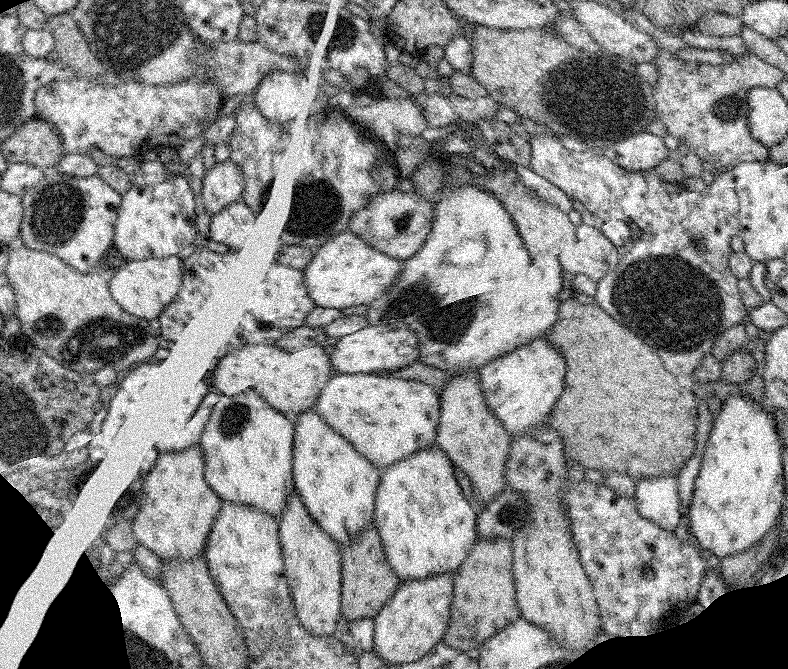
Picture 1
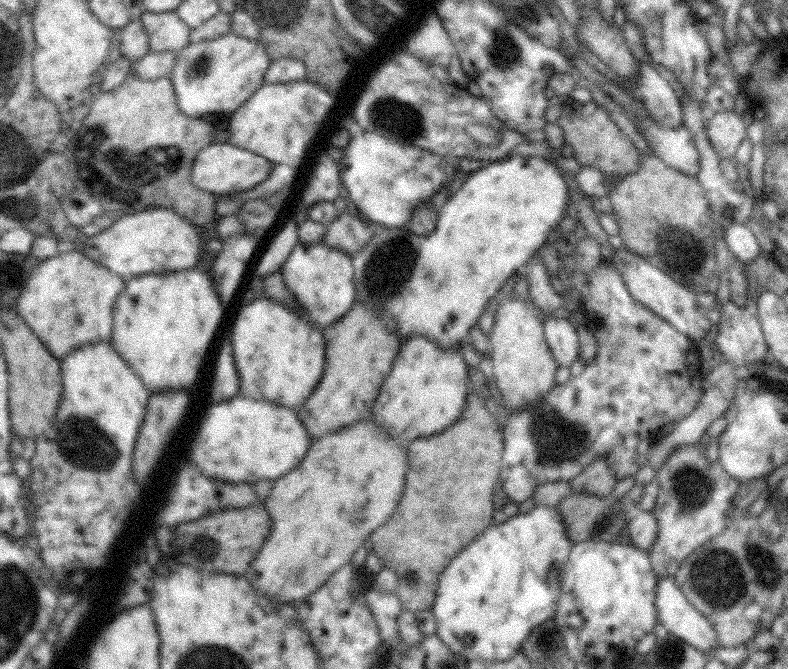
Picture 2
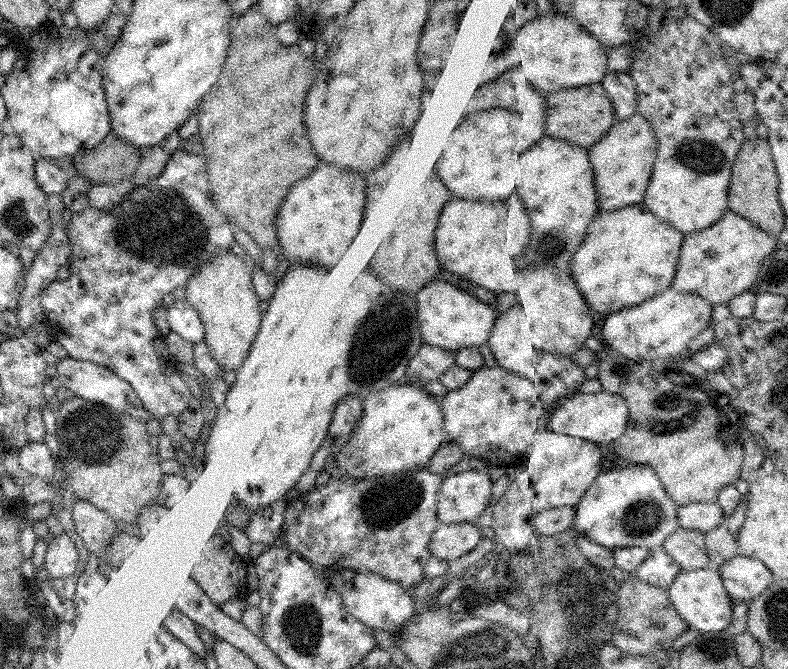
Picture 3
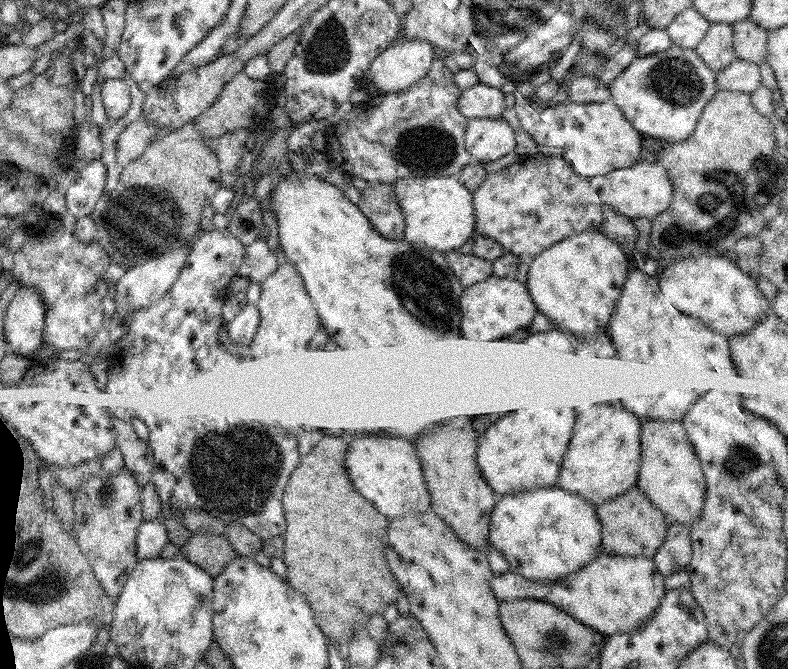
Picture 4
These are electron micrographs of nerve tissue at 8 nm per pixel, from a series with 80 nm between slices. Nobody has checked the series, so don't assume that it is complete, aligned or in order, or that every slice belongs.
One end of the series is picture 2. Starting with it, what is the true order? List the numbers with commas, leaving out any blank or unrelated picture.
2, 3, 4, 1

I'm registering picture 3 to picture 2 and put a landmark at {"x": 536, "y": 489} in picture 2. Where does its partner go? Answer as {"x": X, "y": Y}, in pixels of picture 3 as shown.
{"x": 163, "y": 173}

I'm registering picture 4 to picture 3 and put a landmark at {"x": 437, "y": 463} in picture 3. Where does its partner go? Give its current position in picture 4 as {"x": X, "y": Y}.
{"x": 466, "y": 171}

